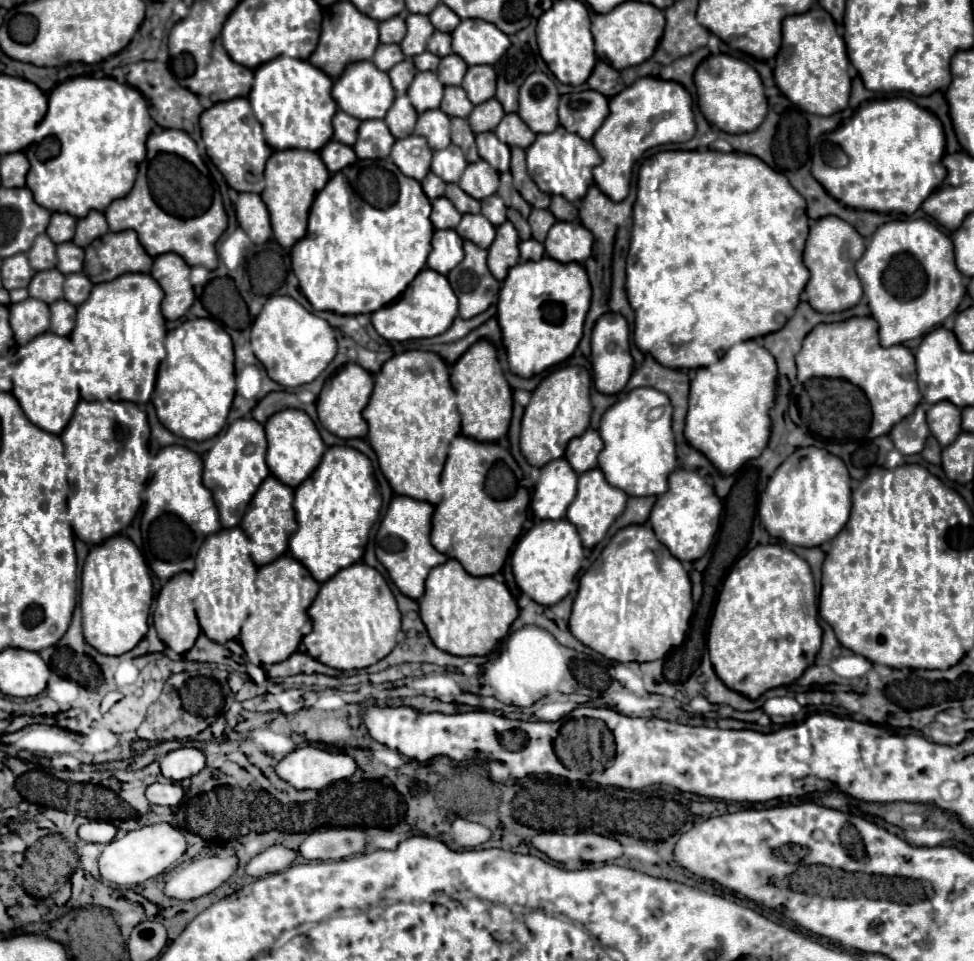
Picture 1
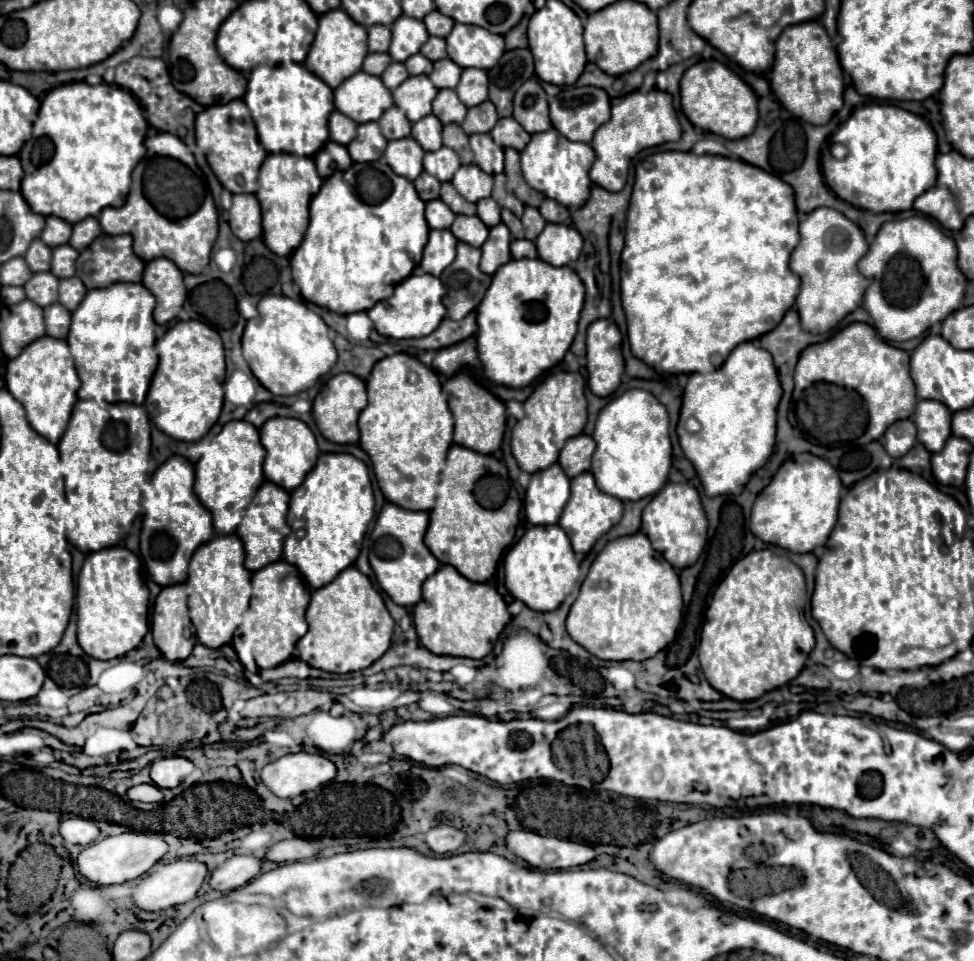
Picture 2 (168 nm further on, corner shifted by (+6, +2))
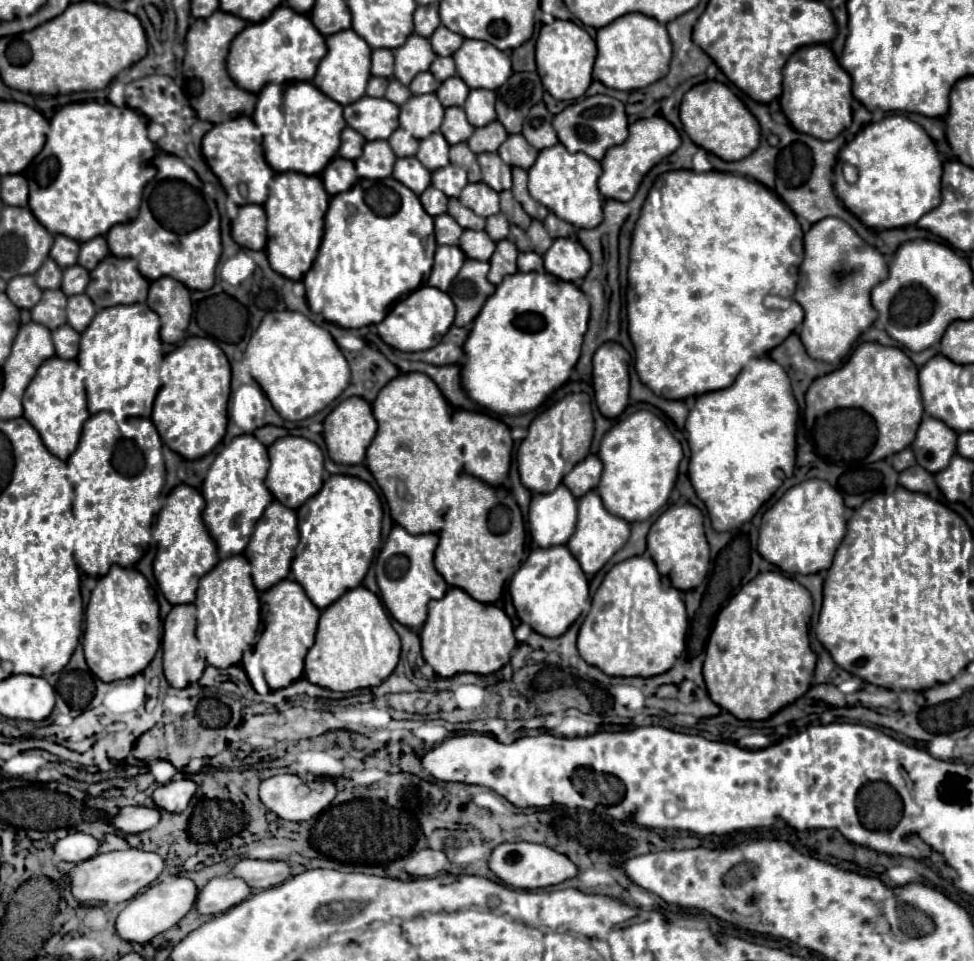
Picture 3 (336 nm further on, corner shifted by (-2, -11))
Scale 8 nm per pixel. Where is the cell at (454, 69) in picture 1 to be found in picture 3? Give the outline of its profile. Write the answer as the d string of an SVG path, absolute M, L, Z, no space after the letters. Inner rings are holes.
M454 75L448 81L440 83L440 87L436 91L436 97L440 99L442 107L462 107L468 93L470 93L468 85L464 85L464 81Z

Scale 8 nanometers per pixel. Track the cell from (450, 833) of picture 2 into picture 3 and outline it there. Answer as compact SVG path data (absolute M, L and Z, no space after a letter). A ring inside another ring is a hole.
M422 849L420 853L414 853L406 863L404 863L404 873L410 877L434 877L438 875L444 865L448 863L446 855L442 851L434 849Z

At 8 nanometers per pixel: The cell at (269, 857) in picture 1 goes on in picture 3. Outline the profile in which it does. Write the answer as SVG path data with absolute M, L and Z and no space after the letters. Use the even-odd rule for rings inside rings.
M224 877L210 879L204 889L200 889L196 897L196 911L200 915L218 915L238 905L250 895L248 885L244 881L228 881Z

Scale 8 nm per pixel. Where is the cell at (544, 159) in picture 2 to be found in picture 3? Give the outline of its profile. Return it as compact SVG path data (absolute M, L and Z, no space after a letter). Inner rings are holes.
M554 145L552 149L542 149L536 165L528 169L530 183L528 191L536 201L556 213L560 219L572 223L578 229L592 229L602 221L602 205L604 197L598 191L598 177L602 175L602 167L596 159L586 153L568 153L564 145Z

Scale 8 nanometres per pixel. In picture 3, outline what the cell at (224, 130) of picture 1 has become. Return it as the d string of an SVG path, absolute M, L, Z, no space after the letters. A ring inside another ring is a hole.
M252 115L250 117L236 117L224 123L214 125L202 139L202 153L206 157L206 163L210 165L212 173L218 177L222 183L226 195L236 203L236 205L264 205L268 197L268 183L275 174L280 174L264 161L264 151L262 151L262 137L258 135L258 129Z

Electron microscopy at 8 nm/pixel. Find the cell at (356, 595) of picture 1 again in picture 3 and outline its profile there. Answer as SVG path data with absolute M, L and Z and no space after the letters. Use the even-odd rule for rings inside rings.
M360 585L322 611L316 643L305 657L304 676L318 687L348 693L378 687L396 669L398 659L400 637L392 629L384 605L372 591Z

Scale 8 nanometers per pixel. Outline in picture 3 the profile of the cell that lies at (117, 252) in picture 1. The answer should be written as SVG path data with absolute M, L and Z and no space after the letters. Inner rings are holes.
M106 257L94 271L90 271L90 277L92 281L88 283L86 295L94 301L96 309L146 301L150 283L140 275L136 261L130 257Z

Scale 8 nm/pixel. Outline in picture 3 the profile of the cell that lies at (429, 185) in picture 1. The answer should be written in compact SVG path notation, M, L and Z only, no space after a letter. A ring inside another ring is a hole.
M430 185L430 187L420 195L420 201L422 201L426 213L432 215L432 217L436 217L436 215L440 215L440 213L446 213L448 197L446 197L440 189L436 189L434 185Z

